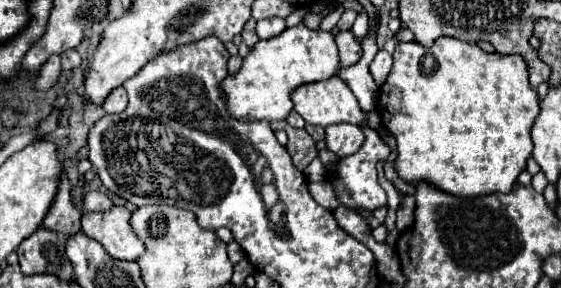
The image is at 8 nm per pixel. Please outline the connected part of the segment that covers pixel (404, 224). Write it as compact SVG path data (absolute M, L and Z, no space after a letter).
M406 196L404 204L398 208L398 220L396 220L396 228L400 232L408 230L414 224L414 196Z

